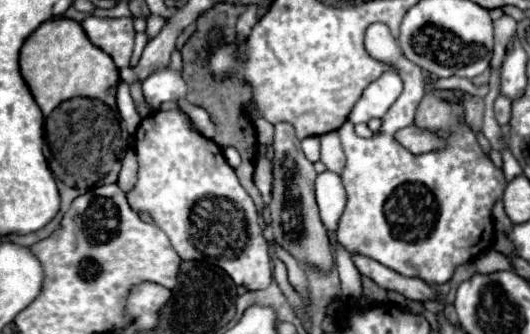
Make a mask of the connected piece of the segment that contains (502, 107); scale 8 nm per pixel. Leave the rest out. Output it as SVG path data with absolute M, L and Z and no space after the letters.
M499 95L495 101L495 117L499 125L507 125L511 119L511 99L505 95Z

